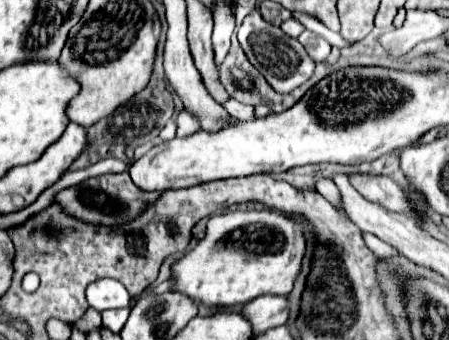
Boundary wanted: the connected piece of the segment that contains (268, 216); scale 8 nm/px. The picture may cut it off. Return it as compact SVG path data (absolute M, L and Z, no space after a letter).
M262 209L262 211L230 211L224 215L214 215L208 221L206 237L188 251L176 265L172 273L174 287L172 291L182 291L194 301L206 305L232 307L244 305L260 295L288 295L294 287L296 277L302 271L302 259L306 253L306 221L290 219L280 211Z

